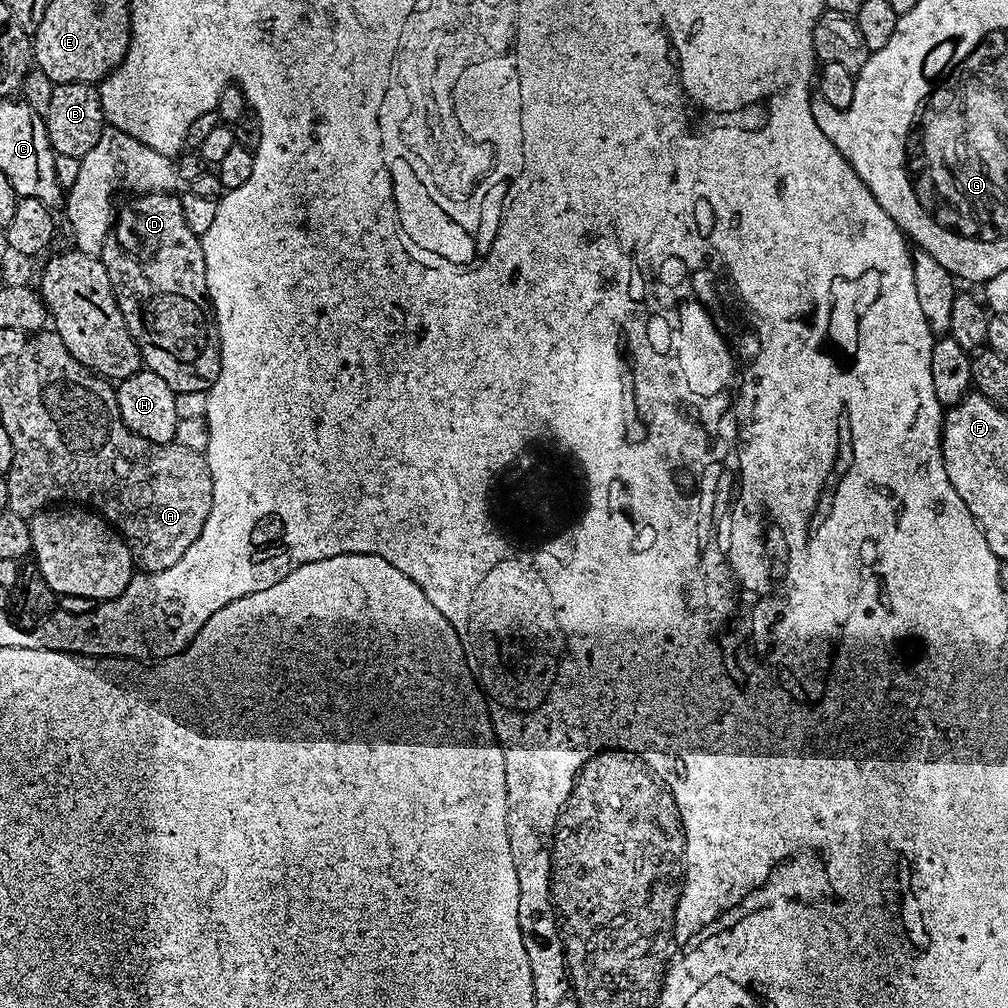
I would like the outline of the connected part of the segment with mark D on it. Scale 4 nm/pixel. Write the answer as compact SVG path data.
M171 192L146 193L144 195L133 195L129 204L119 205L115 213L105 244L99 254L101 262L106 266L106 274L112 283L112 289L116 295L118 306L122 310L122 318L134 338L134 342L140 351L140 359L143 367L149 372L158 374L166 386L170 386L172 391L178 392L207 392L218 378L220 373L220 335L216 329L216 314L212 311L212 301L208 298L208 283L206 282L206 258L202 254L200 237L186 226L186 218L182 215L180 196Z

